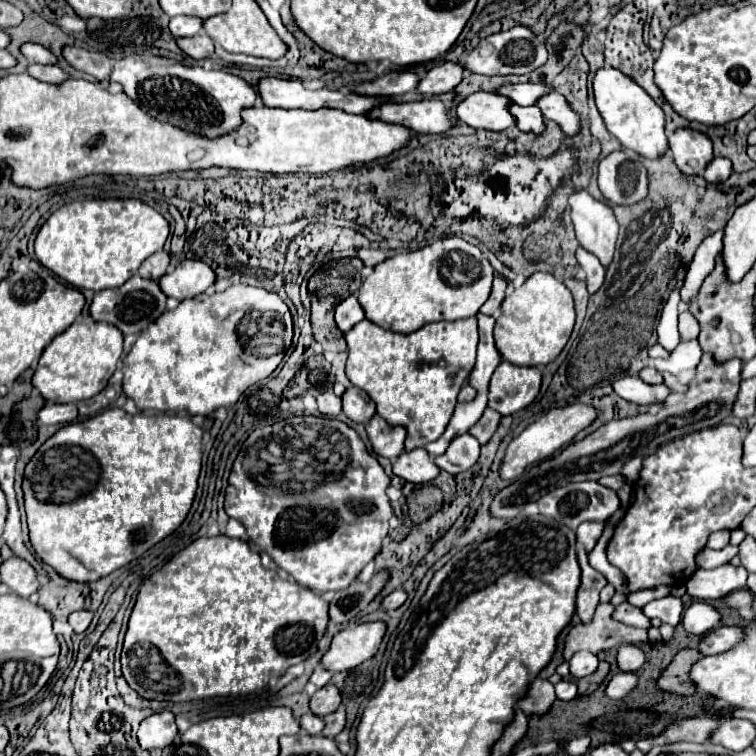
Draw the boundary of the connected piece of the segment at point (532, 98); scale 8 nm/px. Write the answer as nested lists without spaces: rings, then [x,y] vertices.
[[[508,83],[508,85],[502,85],[496,93],[510,97],[518,105],[532,105],[550,91],[552,91],[552,85],[546,85],[546,83],[516,83],[516,85]]]

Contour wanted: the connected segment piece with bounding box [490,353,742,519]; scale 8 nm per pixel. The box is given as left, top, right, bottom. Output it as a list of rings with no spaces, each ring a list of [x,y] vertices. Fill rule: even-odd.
[[[704,353],[696,369],[696,377],[690,381],[690,387],[680,403],[662,405],[662,409],[656,415],[644,413],[630,419],[610,421],[602,425],[600,429],[596,429],[594,433],[586,435],[582,441],[570,443],[558,455],[526,469],[516,481],[500,489],[490,503],[490,515],[512,519],[524,509],[526,501],[538,501],[550,489],[562,487],[570,481],[588,481],[588,479],[598,481],[600,477],[616,475],[620,473],[622,465],[634,455],[650,455],[654,453],[654,449],[662,447],[668,441],[674,441],[678,437],[684,437],[686,433],[694,433],[694,431],[722,423],[724,419],[732,415],[732,407],[734,407],[740,381],[742,381],[740,371],[742,371],[740,359],[728,359],[724,363],[718,363],[712,357],[712,353]]]

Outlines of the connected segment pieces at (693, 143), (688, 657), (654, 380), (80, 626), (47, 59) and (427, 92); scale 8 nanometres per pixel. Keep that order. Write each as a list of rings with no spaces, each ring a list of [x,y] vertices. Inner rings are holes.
[[[678,129],[670,137],[670,151],[674,153],[678,169],[686,175],[702,175],[714,159],[712,141],[694,129]]]
[[[682,649],[674,661],[668,665],[668,669],[660,675],[658,687],[664,691],[672,691],[678,695],[694,695],[698,689],[694,681],[690,679],[690,669],[692,665],[700,659],[698,649]]]
[[[646,367],[646,369],[642,369],[640,371],[640,379],[644,381],[644,383],[650,383],[650,385],[660,385],[664,379],[662,379],[662,375],[654,369],[654,367]]]
[[[78,611],[78,613],[72,613],[68,621],[70,621],[74,633],[84,633],[88,629],[88,625],[92,623],[92,613],[90,611]]]
[[[24,43],[24,45],[20,45],[20,53],[32,63],[44,63],[44,65],[52,65],[52,63],[56,63],[56,57],[52,55],[52,51],[48,51],[46,47],[42,47],[42,45],[36,45],[36,43]]]
[[[444,61],[444,63],[432,67],[426,73],[426,77],[420,79],[418,93],[422,93],[424,97],[448,93],[462,81],[462,77],[464,77],[464,65],[462,63]]]

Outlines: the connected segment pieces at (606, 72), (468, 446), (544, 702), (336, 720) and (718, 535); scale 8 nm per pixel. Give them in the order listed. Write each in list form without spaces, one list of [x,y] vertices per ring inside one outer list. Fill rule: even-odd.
[[[602,67],[594,75],[594,97],[606,129],[622,143],[622,147],[640,153],[646,159],[666,155],[668,141],[664,135],[664,111],[648,97],[648,93],[614,67]]]
[[[464,433],[464,435],[454,437],[450,447],[446,449],[446,453],[436,457],[434,463],[440,469],[448,471],[450,475],[458,475],[458,473],[470,469],[478,461],[478,455],[480,455],[480,443],[474,441],[474,437],[470,433]]]
[[[534,679],[531,682],[526,698],[517,703],[518,708],[522,709],[528,717],[530,715],[546,715],[556,701],[554,685],[546,679]]]
[[[340,707],[334,715],[326,715],[326,717],[324,717],[324,723],[326,723],[326,727],[324,727],[322,735],[326,735],[326,737],[334,739],[334,737],[344,729],[344,723],[346,723],[344,707]]]
[[[716,531],[710,535],[708,539],[708,547],[710,549],[724,549],[730,541],[730,531]]]

